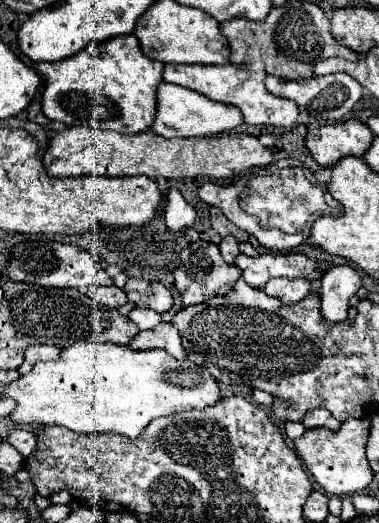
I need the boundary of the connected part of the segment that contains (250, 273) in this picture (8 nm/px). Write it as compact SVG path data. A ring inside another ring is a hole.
M264 252L256 258L246 254L238 254L234 262L242 270L242 278L254 286L264 288L270 278L306 278L306 280L320 280L324 270L318 268L318 260L308 258L300 252L280 254L280 252Z

